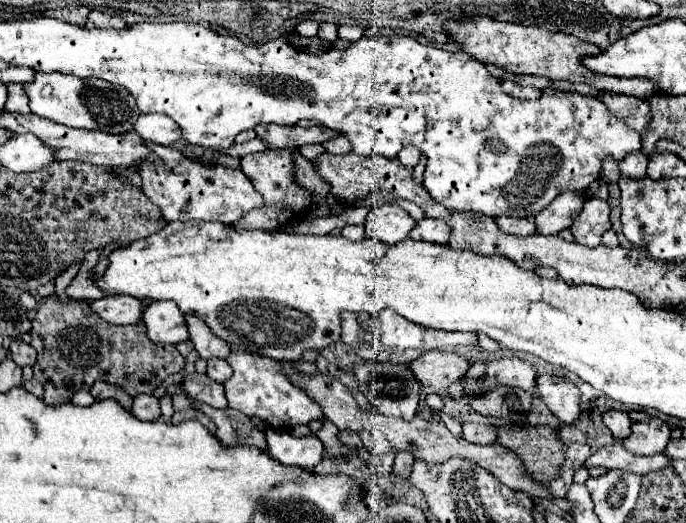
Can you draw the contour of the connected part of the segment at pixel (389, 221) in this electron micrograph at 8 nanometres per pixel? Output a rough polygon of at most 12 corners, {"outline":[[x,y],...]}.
{"outline":[[378,206],[366,236],[384,244],[408,238],[416,222],[400,206]]}

